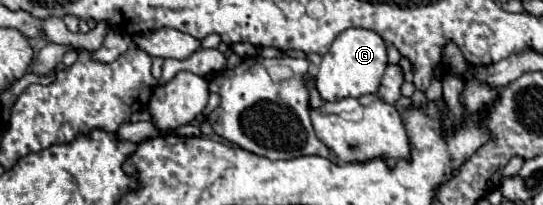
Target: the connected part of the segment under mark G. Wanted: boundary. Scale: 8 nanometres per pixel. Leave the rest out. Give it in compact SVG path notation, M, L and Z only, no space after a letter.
M346 29L340 33L340 37L334 39L330 51L322 57L316 73L316 87L324 101L340 101L344 97L362 97L366 93L376 93L386 65L386 45L378 33L370 29Z

